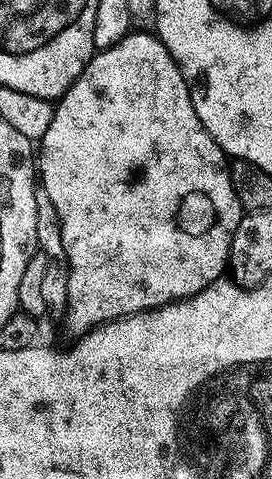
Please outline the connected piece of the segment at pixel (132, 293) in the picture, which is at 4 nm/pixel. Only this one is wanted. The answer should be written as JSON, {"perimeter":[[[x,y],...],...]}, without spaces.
{"perimeter":[[[130,31],[110,49],[94,52],[79,79],[75,79],[73,86],[54,104],[51,127],[47,127],[47,135],[43,135],[39,142],[39,185],[47,191],[47,199],[55,203],[63,231],[65,261],[69,265],[69,329],[73,335],[87,333],[106,321],[118,321],[132,313],[145,313],[148,309],[160,309],[171,301],[186,300],[211,283],[222,280],[229,263],[231,239],[243,216],[224,151],[211,135],[207,135],[207,127],[199,123],[189,88],[171,51],[167,51],[160,37],[149,31]]]}

